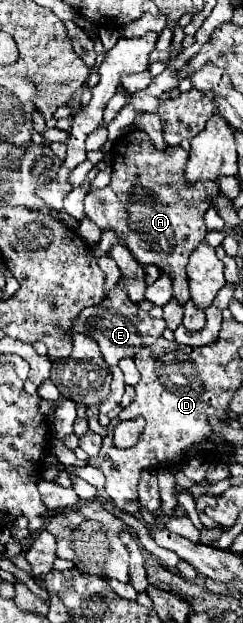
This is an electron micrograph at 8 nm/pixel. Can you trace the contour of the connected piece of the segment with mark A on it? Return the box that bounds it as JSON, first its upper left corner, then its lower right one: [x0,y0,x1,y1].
[85,131,219,305]

